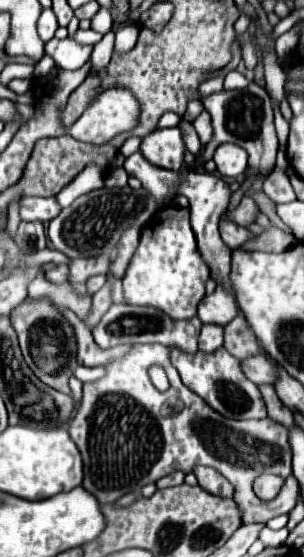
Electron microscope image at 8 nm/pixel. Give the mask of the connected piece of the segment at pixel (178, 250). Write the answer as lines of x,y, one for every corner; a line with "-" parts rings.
163,206
141,230
141,244
123,278
123,290
127,304
153,306
173,320
189,320
197,316
197,304
205,296
205,280
209,276
189,224
189,208

